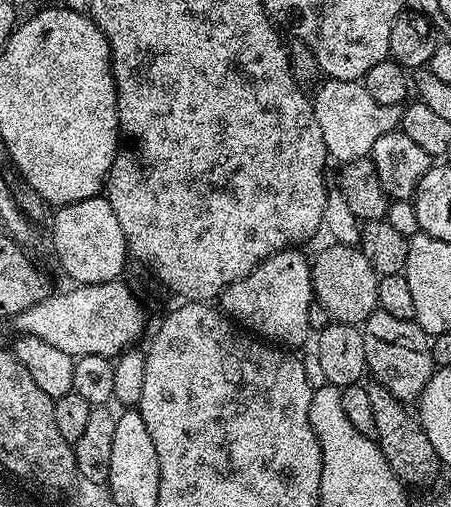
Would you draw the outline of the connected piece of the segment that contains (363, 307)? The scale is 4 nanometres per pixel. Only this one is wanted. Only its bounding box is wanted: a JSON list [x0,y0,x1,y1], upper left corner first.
[312,242,378,325]

